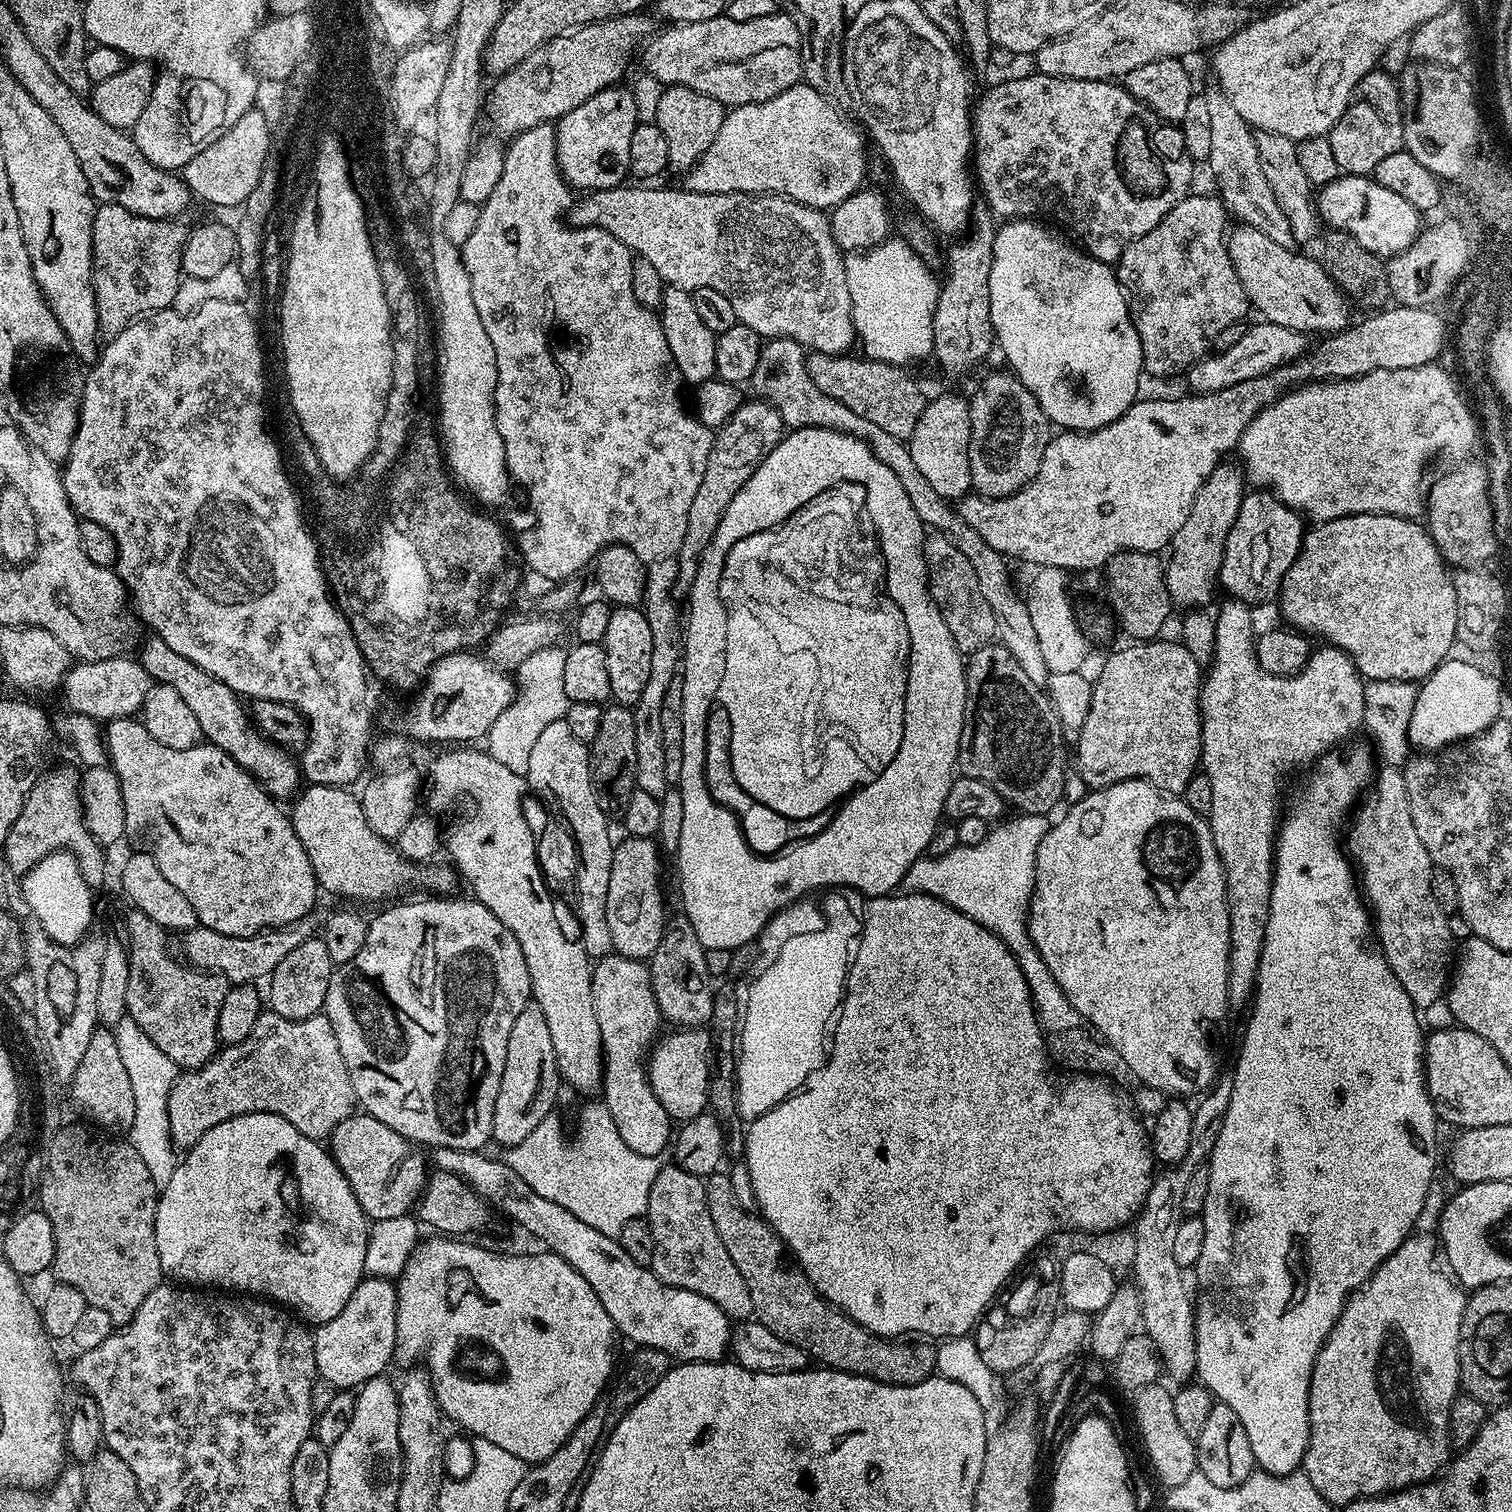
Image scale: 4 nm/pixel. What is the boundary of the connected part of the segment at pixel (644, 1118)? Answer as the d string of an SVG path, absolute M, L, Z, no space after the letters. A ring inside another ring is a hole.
M615 954L597 959L592 969L592 997L606 1057L603 1103L608 1105L614 1126L630 1150L643 1156L660 1156L673 1139L674 1121L662 1110L662 1102L658 1102L648 1084L648 1053L662 1032L662 1017L652 989L649 965L643 960Z

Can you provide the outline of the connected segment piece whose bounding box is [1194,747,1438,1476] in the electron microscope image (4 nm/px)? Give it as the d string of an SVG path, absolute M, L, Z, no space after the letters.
M1371 747L1368 748L1354 749L1352 757L1349 760L1343 760L1342 757L1336 756L1337 754L1321 756L1314 770L1312 770L1316 772L1309 771L1307 773L1307 775L1309 774L1308 781L1305 782L1304 789L1300 792L1300 797L1293 802L1292 809L1289 812L1287 809L1283 813L1282 823L1279 825L1276 833L1276 854L1272 874L1272 889L1270 890L1270 918L1266 922L1266 938L1264 939L1262 954L1260 955L1260 968L1256 971L1256 979L1254 981L1254 999L1250 1004L1252 1017L1249 1018L1248 1025L1244 1028L1244 1041L1240 1044L1240 1057L1236 1060L1236 1069L1230 1072L1230 1078L1234 1082L1234 1090L1230 1090L1230 1106L1226 1106L1224 1124L1220 1128L1218 1142L1214 1142L1212 1155L1206 1164L1208 1169L1208 1193L1206 1194L1205 1210L1202 1213L1204 1237L1202 1238L1202 1254L1198 1258L1194 1269L1197 1282L1204 1287L1200 1292L1200 1300L1198 1296L1194 1304L1194 1311L1196 1313L1196 1376L1198 1377L1199 1383L1203 1384L1219 1403L1230 1406L1230 1410L1234 1410L1234 1414L1238 1414L1238 1418L1242 1418L1242 1426L1246 1430L1246 1438L1250 1438L1250 1450L1256 1459L1256 1468L1259 1471L1269 1472L1275 1476L1289 1476L1291 1472L1297 1471L1304 1463L1304 1455L1308 1449L1308 1435L1310 1435L1310 1422L1308 1421L1310 1378L1312 1377L1314 1362L1318 1358L1320 1348L1326 1342L1330 1330L1338 1322L1338 1318L1344 1309L1344 1303L1346 1303L1348 1297L1357 1288L1364 1287L1368 1279L1376 1272L1376 1268L1381 1262L1386 1258L1390 1258L1390 1254L1394 1254L1394 1250L1398 1250L1398 1246L1402 1246L1402 1242L1408 1239L1410 1233L1415 1229L1412 1227L1415 1226L1416 1219L1424 1212L1424 1203L1428 1200L1428 1191L1431 1190L1432 1179L1436 1176L1436 1124L1438 1125L1438 1117L1428 1097L1428 1087L1424 1081L1424 1042L1426 1032L1422 1027L1422 1016L1416 1005L1412 1003L1410 995L1406 994L1406 990L1402 988L1402 983L1395 977L1393 970L1387 964L1387 958L1385 958L1379 943L1372 937L1374 921L1370 915L1369 906L1362 895L1361 889L1358 887L1358 876L1354 871L1353 861L1346 855L1341 841L1339 844L1335 836L1335 824L1348 811L1347 816L1357 807L1358 801L1365 795L1366 789L1373 781L1374 767L1372 768L1372 756L1374 760L1374 752Z

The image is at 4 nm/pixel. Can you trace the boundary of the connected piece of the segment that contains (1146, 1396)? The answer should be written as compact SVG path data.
M1159 1383L1150 1384L1135 1393L1136 1428L1140 1431L1141 1442L1144 1443L1144 1452L1156 1471L1155 1479L1160 1479L1164 1483L1163 1487L1169 1489L1186 1482L1186 1478L1190 1478L1190 1474L1197 1471L1196 1442L1178 1423L1178 1418L1174 1414L1172 1392L1160 1387Z

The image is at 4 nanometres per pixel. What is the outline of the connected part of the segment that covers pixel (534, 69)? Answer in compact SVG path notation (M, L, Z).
M648 14L583 24L538 46L518 66L495 77L496 85L491 85L486 96L486 120L488 116L498 131L511 138L539 124L559 121L570 110L578 110L582 102L594 98L594 94L619 85L632 60L632 51L636 52L653 35L653 17L644 15Z

